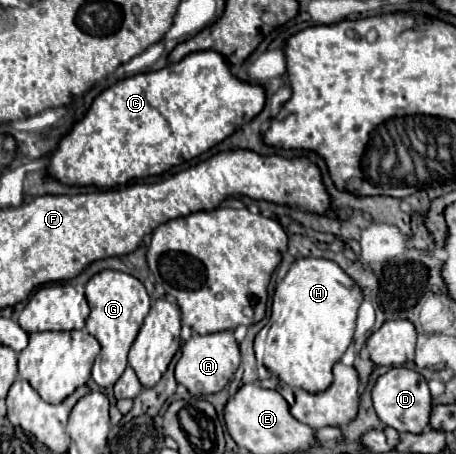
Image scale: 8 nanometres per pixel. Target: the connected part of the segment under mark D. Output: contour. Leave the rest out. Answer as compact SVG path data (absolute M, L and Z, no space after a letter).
M391 368L383 376L379 376L375 388L373 388L373 406L379 416L379 420L385 426L395 428L397 432L423 432L429 424L429 414L433 408L433 400L427 388L427 380L409 368Z

